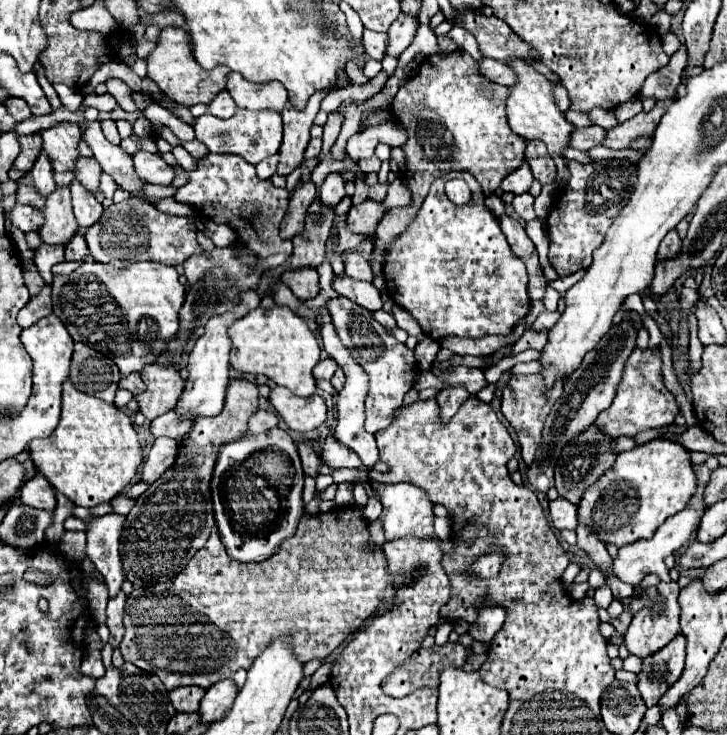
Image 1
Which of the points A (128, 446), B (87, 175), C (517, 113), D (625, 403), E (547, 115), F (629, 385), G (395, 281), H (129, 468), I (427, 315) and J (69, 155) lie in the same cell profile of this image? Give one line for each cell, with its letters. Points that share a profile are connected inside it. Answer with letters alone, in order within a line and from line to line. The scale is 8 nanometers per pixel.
A H
B
C E
D F
G I
J

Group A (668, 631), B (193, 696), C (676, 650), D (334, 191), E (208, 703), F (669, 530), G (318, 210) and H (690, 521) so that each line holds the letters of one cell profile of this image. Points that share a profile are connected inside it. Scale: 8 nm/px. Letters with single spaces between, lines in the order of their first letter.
A
B
C
D
E
F H
G

